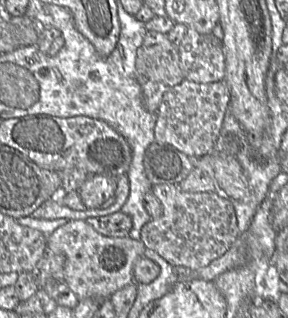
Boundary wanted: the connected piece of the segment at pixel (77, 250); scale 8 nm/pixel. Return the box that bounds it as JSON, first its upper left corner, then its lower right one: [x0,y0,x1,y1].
[46,220,146,299]

